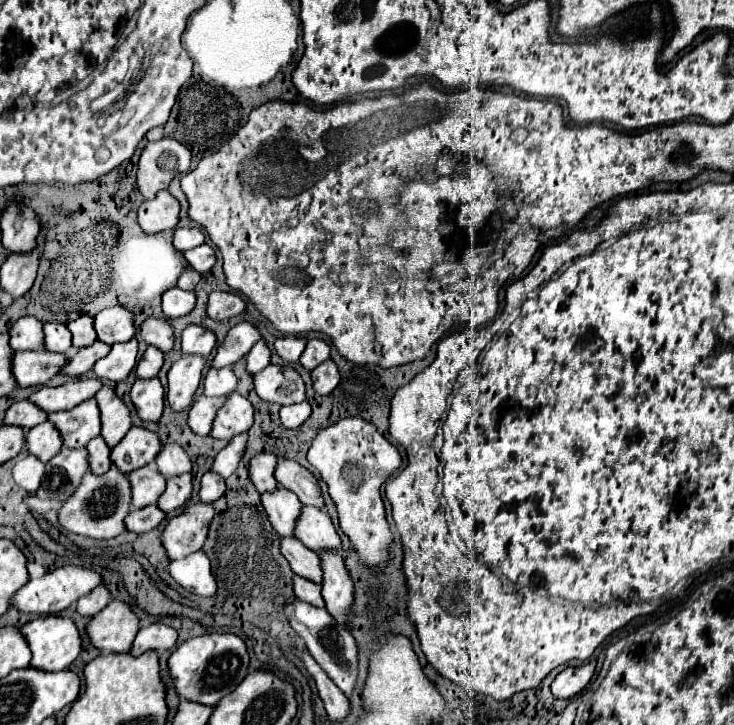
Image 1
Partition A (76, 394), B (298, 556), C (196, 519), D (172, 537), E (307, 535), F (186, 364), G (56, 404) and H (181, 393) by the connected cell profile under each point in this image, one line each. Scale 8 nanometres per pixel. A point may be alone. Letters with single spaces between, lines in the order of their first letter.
A G
B
C D
E
F H

